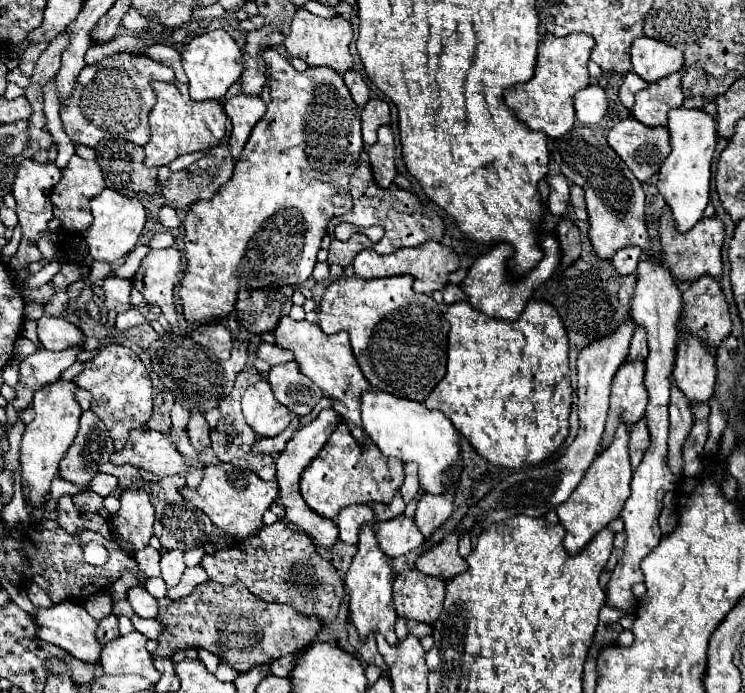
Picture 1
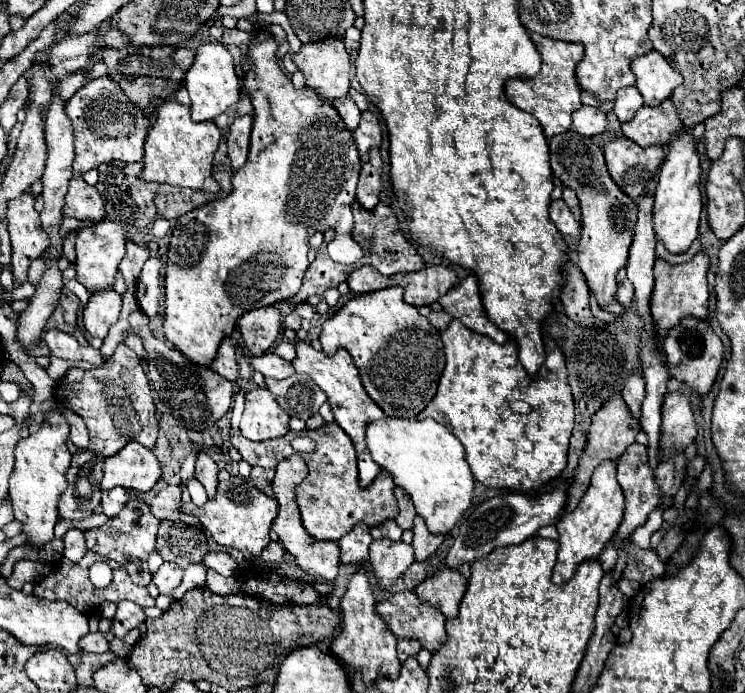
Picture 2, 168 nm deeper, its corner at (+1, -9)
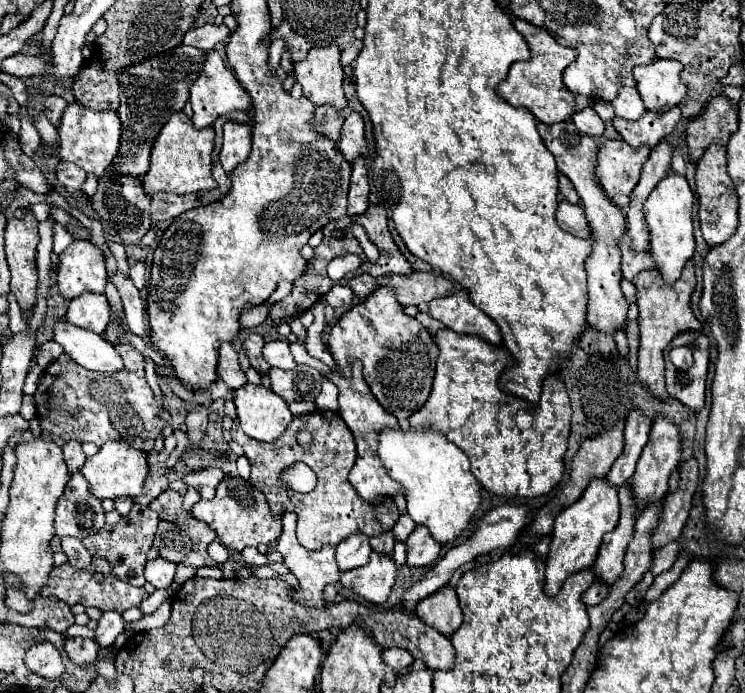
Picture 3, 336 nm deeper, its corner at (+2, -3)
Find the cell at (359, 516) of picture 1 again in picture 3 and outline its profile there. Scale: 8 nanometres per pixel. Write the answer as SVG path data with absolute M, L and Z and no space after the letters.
M352 534L336 546L336 560L340 572L366 566L370 560L370 552L372 548L368 544L368 538L364 534Z

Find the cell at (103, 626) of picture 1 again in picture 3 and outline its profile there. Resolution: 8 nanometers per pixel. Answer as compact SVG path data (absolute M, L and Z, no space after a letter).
M66 638L64 646L68 658L80 668L90 666L100 652L100 646L94 640L86 640L86 638Z

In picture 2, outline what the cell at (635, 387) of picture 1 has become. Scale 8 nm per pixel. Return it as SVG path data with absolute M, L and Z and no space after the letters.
M621 394L617 396L611 396L603 406L601 410L595 412L593 416L593 424L589 428L589 434L587 434L587 444L585 444L585 450L583 450L583 456L581 456L581 462L579 462L579 468L575 470L575 476L573 476L573 484L569 488L569 500L567 500L567 506L563 512L571 512L579 500L583 498L585 490L589 488L589 482L591 482L591 474L595 472L595 468L603 462L603 460L615 460L619 458L629 444L635 442L635 436L637 432L641 430L639 426L639 420L631 416L627 404L623 402Z

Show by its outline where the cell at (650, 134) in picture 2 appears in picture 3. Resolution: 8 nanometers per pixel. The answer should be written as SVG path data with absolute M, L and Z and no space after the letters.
M674 106L664 114L646 112L638 122L616 116L612 120L612 126L622 136L622 140L626 140L632 148L638 148L638 146L654 148L660 140L664 140L674 130L678 120L680 120L680 108Z

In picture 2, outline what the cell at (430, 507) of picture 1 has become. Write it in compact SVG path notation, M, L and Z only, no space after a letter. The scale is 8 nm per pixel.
M415 516L413 524L413 548L415 548L415 560L423 562L427 560L443 542L443 534L433 534L429 528L425 528L425 520L421 516Z

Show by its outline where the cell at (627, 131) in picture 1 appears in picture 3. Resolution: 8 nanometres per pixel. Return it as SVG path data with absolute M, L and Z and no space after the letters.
M606 140L606 144L598 150L594 174L614 206L628 206L630 192L638 184L642 164L648 160L648 156L648 146L632 148L624 140Z

